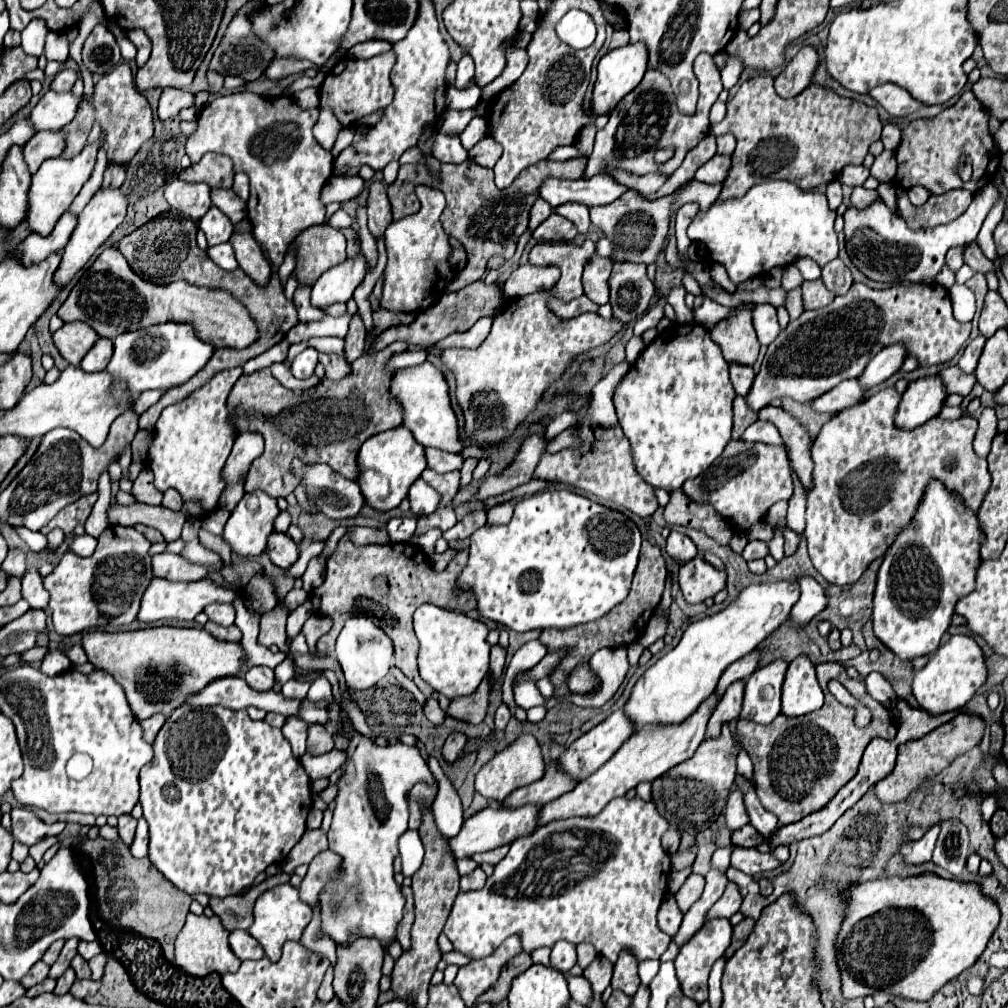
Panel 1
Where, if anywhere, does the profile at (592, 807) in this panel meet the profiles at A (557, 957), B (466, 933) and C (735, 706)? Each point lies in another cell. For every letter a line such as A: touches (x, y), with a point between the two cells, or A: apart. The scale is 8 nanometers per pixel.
A: apart
B: touches (582, 816)
C: touches (709, 717)

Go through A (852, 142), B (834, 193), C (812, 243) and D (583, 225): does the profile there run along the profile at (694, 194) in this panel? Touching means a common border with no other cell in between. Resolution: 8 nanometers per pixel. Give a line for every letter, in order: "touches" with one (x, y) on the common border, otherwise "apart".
A: touches (720, 191)
B: apart
C: touches (709, 206)
D: apart

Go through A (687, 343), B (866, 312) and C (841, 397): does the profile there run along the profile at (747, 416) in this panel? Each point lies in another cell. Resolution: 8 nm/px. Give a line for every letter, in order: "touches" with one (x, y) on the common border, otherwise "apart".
A: touches (732, 416)
B: touches (748, 407)
C: apart

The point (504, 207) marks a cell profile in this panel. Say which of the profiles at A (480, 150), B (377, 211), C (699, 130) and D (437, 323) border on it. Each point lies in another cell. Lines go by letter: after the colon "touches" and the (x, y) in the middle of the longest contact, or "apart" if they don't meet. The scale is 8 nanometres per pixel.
A: touches (479, 164)
B: touches (389, 203)
C: touches (584, 167)
D: touches (463, 287)

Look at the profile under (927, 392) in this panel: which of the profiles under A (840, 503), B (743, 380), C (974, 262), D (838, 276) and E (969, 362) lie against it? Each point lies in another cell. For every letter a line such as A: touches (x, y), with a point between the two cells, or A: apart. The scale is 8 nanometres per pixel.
A: touches (909, 428)
B: apart
C: apart
D: apart
E: apart

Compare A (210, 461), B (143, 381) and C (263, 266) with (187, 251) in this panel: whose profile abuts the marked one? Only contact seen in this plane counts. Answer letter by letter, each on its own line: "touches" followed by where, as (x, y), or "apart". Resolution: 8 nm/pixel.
A: touches (193, 391)
B: touches (195, 374)
C: touches (252, 279)

